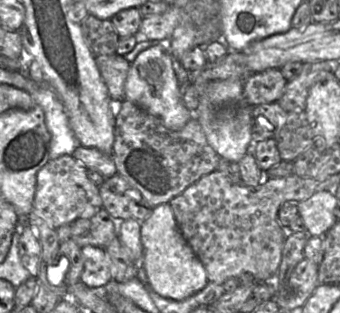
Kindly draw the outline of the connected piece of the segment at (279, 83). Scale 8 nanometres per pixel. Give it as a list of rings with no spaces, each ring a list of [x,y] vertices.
[[[278,68],[251,73],[243,81],[244,97],[251,106],[277,102],[287,82]]]

